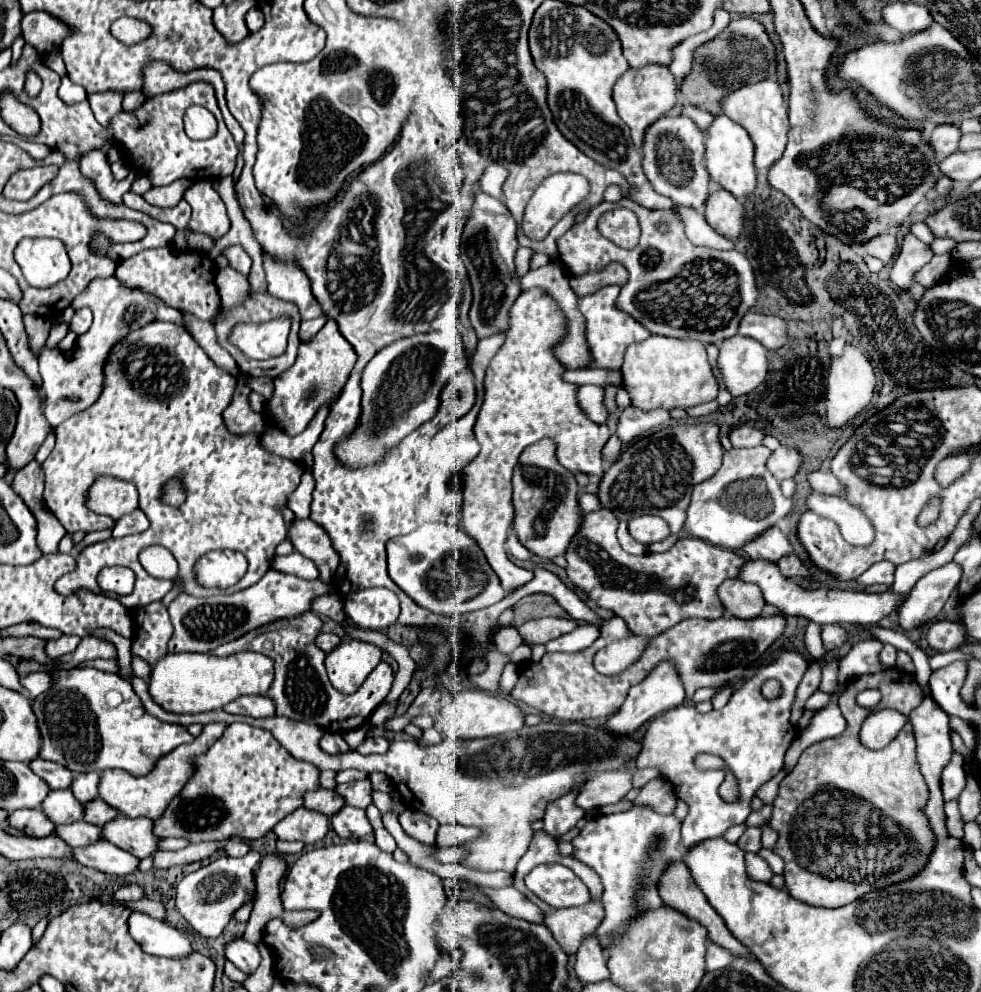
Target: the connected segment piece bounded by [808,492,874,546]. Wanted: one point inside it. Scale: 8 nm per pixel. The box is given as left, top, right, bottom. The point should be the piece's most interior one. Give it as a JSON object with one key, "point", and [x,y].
{"point":[854,526]}

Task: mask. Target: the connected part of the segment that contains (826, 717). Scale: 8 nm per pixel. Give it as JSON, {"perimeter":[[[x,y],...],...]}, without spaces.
{"perimeter":[[[836,702],[828,704],[826,708],[822,708],[814,718],[812,724],[802,730],[798,734],[798,738],[794,740],[794,746],[790,746],[790,750],[786,752],[786,762],[784,762],[784,770],[790,772],[794,768],[794,762],[798,762],[802,750],[806,750],[810,744],[820,742],[824,738],[832,738],[832,736],[840,736],[846,730],[846,720],[838,708]]]}

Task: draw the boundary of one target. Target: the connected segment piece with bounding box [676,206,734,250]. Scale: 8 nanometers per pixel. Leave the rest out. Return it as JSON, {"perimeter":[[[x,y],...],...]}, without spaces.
{"perimeter":[[[676,206],[680,220],[684,224],[686,236],[692,244],[696,246],[708,246],[708,248],[716,248],[716,250],[732,250],[734,242],[728,238],[722,238],[704,218],[704,214],[700,210],[694,208],[684,208],[684,206]]]}

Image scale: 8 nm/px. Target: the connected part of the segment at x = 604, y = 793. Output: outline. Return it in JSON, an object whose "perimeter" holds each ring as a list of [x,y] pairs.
{"perimeter":[[[614,770],[604,772],[592,780],[588,780],[576,802],[584,810],[596,810],[604,804],[616,804],[620,802],[628,792],[632,790],[632,774],[626,770]]]}

